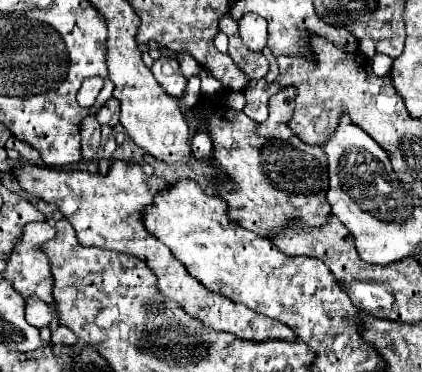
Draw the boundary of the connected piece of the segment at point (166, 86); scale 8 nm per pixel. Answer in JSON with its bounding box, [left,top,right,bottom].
[152,57,186,97]

